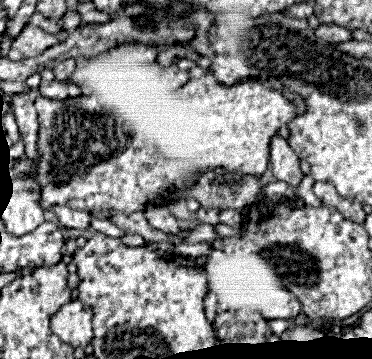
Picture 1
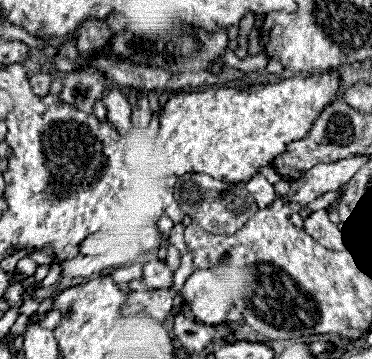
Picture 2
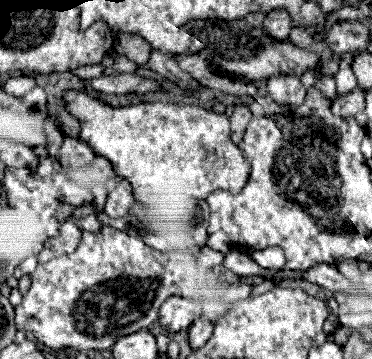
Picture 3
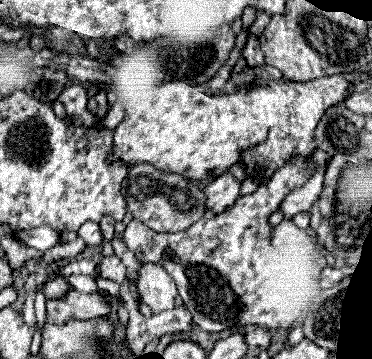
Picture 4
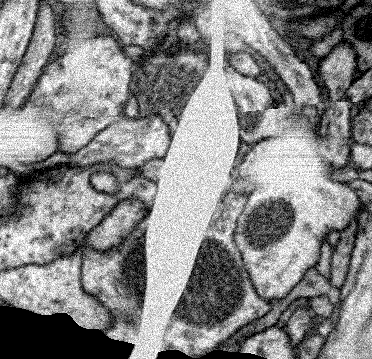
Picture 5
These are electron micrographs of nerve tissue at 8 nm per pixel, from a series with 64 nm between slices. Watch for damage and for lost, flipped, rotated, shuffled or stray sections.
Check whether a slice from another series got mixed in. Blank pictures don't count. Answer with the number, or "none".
5

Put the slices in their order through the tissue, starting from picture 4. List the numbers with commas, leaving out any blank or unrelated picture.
4, 2, 3, 1

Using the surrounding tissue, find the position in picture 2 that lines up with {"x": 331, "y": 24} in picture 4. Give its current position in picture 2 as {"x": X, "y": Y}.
{"x": 338, "y": 3}

